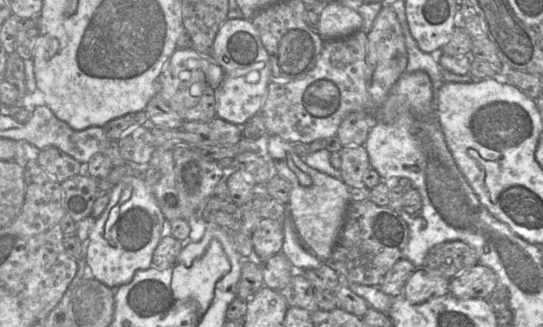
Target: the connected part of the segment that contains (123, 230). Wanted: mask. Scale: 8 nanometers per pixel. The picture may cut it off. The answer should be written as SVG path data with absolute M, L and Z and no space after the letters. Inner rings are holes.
M142 177L121 179L112 187L110 201L90 232L86 263L94 278L115 290L129 283L136 271L149 269L153 253L162 238L165 221L153 193Z

